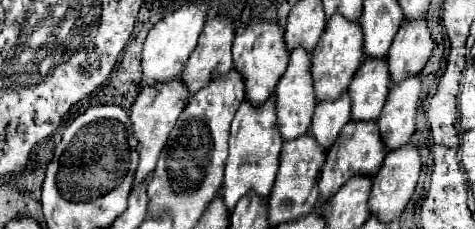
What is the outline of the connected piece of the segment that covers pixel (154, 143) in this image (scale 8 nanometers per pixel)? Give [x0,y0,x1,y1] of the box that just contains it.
[130,76,188,186]

